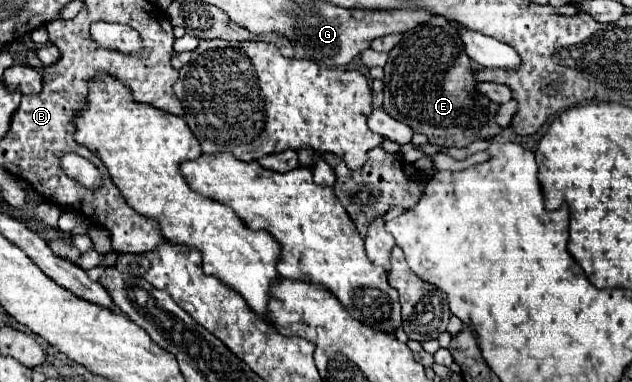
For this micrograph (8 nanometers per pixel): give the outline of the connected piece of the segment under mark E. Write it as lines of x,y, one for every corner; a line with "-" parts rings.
432,16
426,24
406,32
390,50
384,72
384,108
408,124
414,132
426,134
430,144
464,148
476,140
490,140
502,132
496,124
498,102
478,92
472,60
456,32
458,24
442,16

